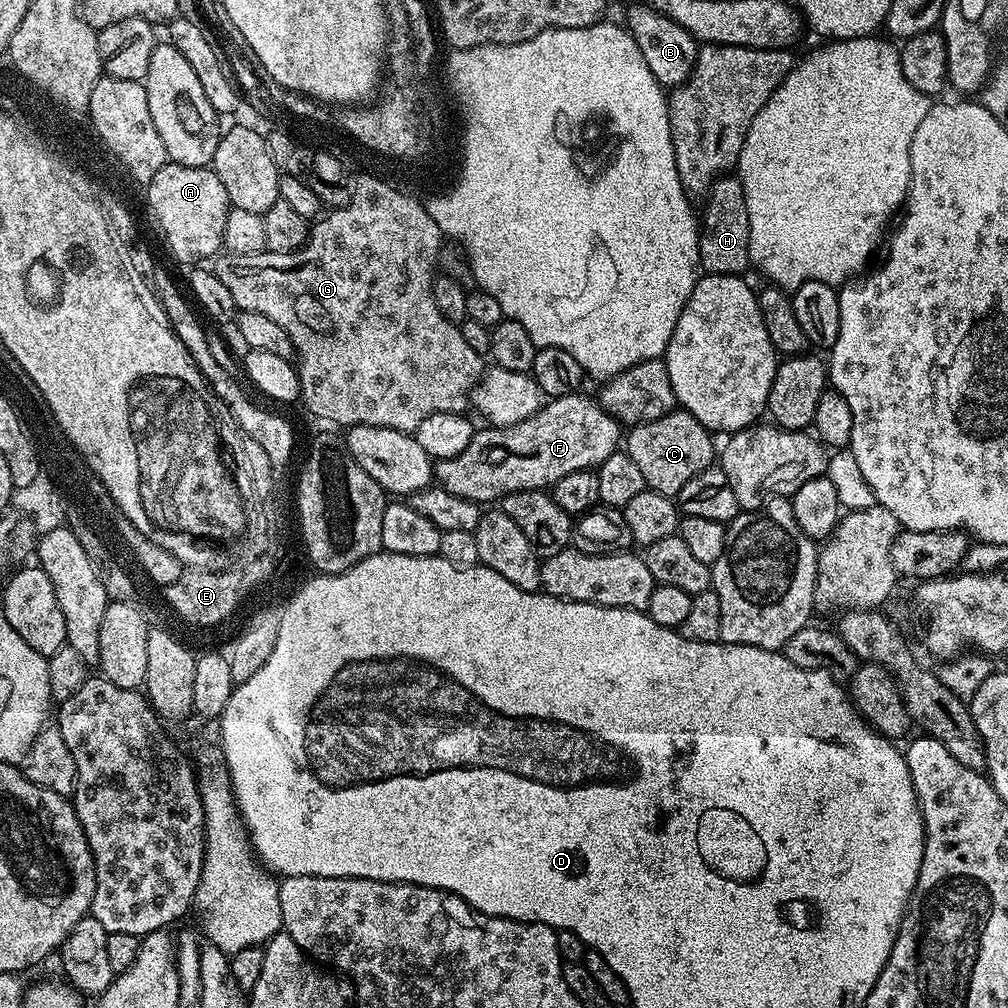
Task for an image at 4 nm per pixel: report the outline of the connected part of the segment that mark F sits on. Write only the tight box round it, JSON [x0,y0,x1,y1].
[434,392,622,506]

